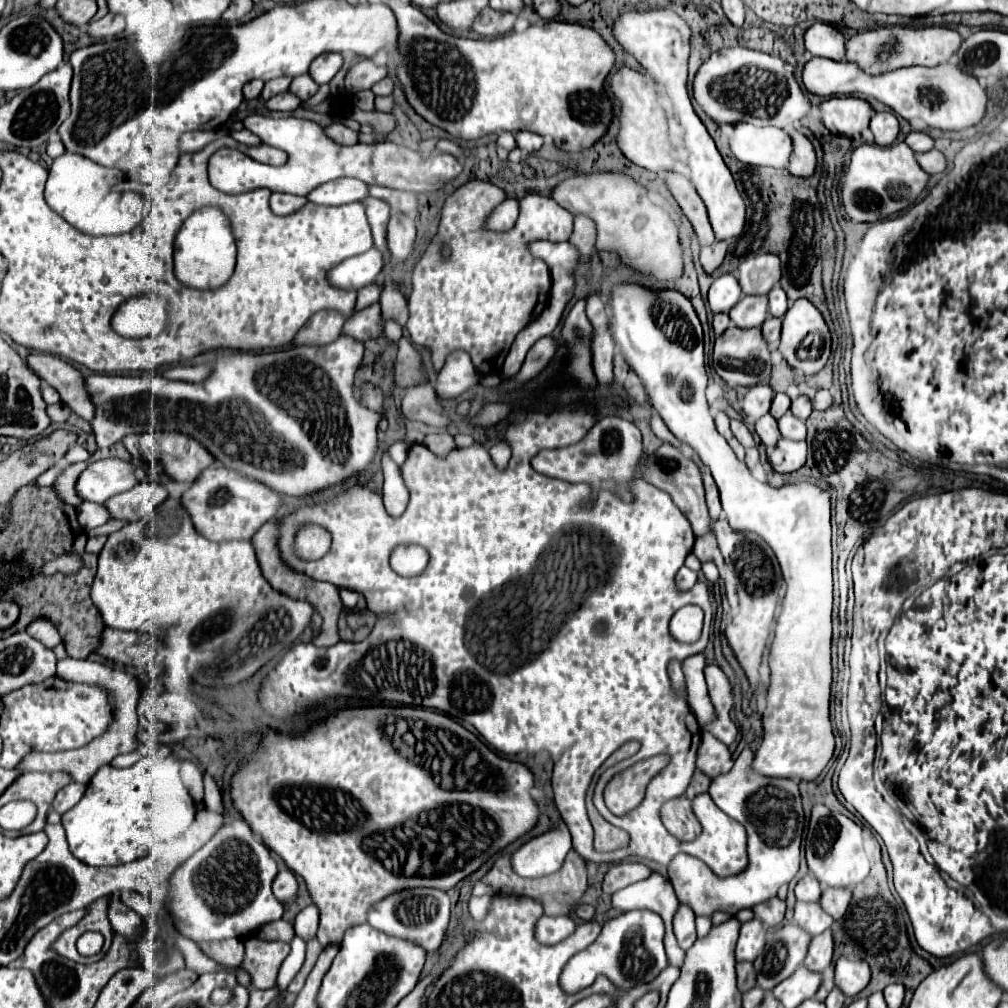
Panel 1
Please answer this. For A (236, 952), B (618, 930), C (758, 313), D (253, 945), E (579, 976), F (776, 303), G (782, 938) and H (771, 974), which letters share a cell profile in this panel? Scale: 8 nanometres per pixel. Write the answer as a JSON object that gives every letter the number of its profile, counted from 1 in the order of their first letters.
{"A":1,"B":2,"C":3,"D":4,"E":2,"F":5,"G":6,"H":6}

